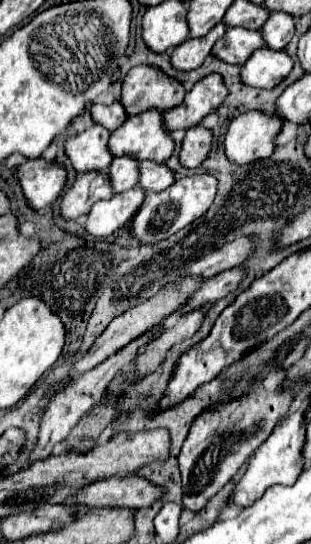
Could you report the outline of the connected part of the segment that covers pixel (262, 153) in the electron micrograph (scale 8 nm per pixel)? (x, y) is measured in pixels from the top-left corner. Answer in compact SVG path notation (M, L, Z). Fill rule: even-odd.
M249 110L237 116L229 124L225 136L227 158L235 164L269 158L277 148L275 140L281 132L281 126L283 118L277 118L277 114L267 114L263 110Z

